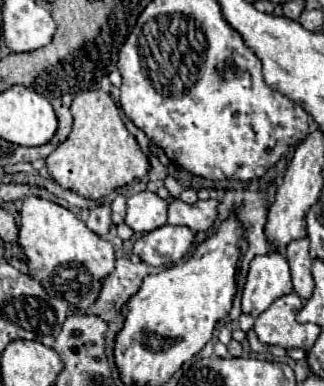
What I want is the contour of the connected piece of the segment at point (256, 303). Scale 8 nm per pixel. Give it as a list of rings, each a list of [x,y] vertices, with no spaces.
[[[278,251],[256,255],[250,261],[246,275],[242,291],[242,311],[258,317],[278,297],[288,293],[292,293],[292,281],[286,257]]]

